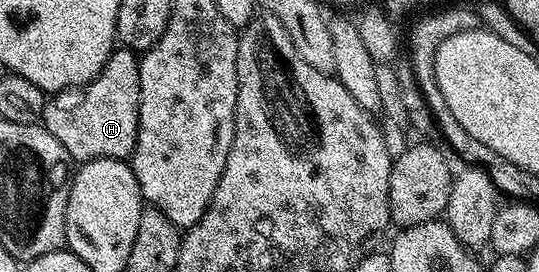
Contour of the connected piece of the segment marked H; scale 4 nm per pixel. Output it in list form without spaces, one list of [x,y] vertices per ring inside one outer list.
[[[125,47],[115,48],[98,76],[88,84],[76,89],[63,89],[60,95],[47,100],[41,124],[60,143],[75,162],[95,161],[98,157],[116,157],[126,159],[133,154],[138,142],[138,112],[140,111],[140,57],[135,50]]]

